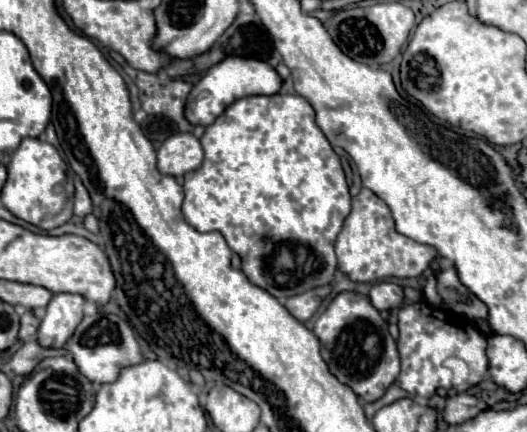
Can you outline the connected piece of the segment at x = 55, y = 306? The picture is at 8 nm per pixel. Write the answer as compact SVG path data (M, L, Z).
M56 293L46 307L46 315L38 329L38 341L44 347L64 347L68 337L80 325L84 313L84 297L72 293Z

